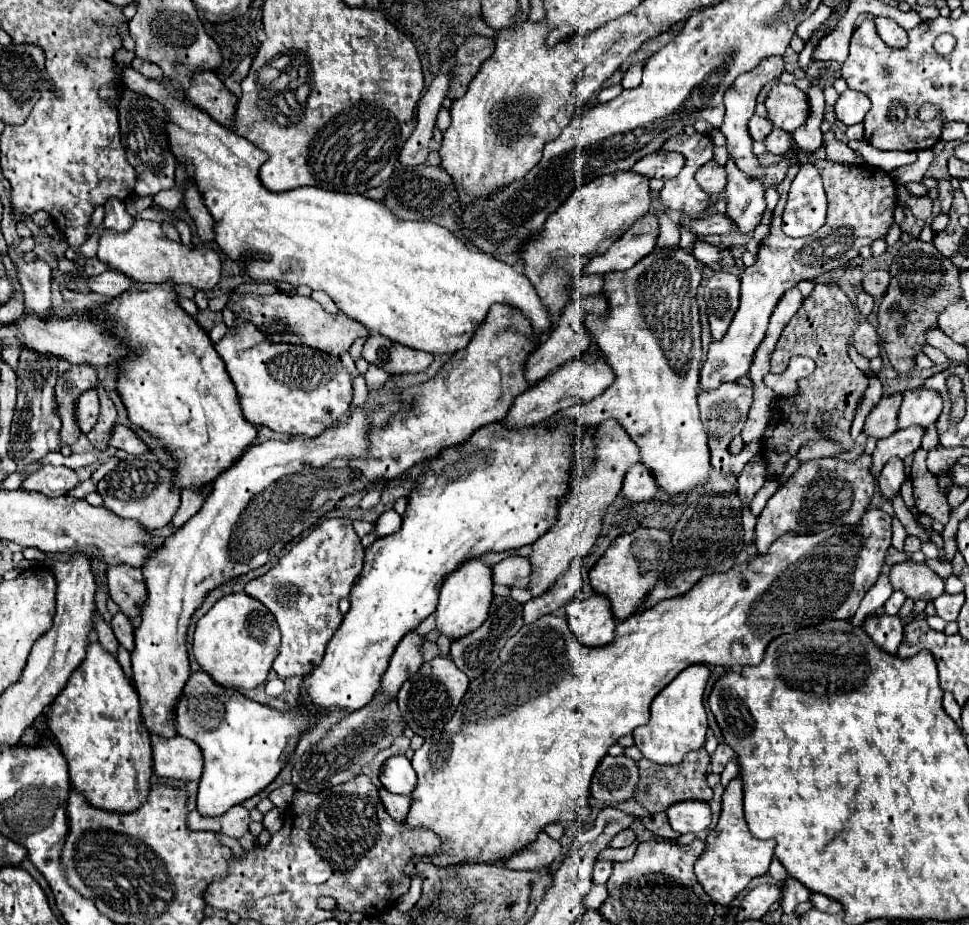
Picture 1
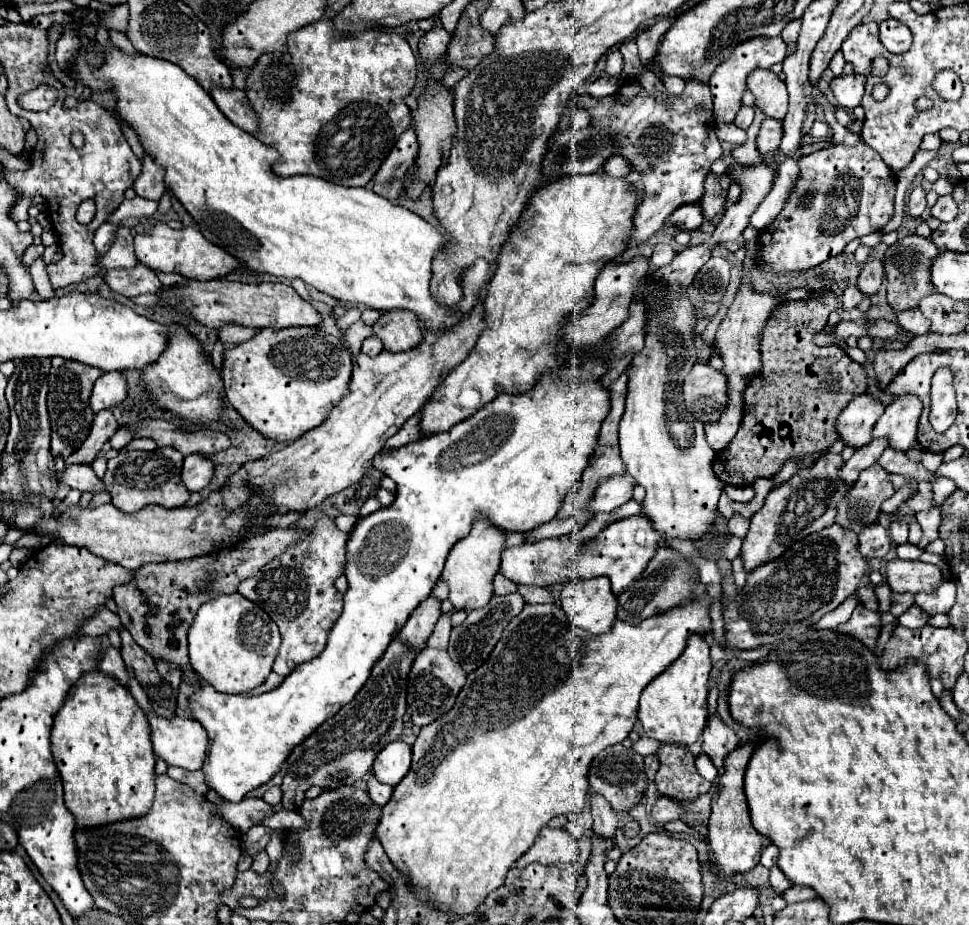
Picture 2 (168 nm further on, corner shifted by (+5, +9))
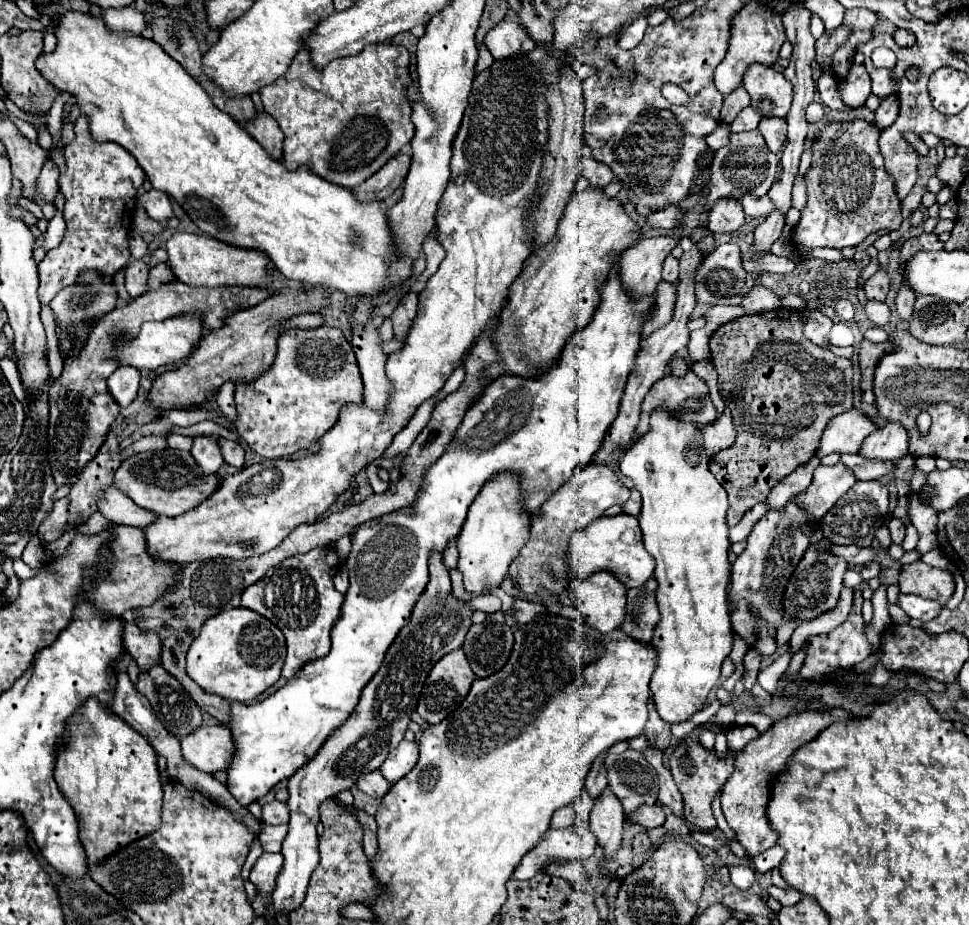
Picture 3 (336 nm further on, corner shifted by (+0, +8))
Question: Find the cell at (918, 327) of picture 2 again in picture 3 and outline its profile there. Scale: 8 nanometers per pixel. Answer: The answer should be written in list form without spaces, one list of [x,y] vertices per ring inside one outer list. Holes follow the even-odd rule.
[[[900,285],[898,287],[898,293],[896,293],[896,311],[898,311],[898,315],[904,319],[904,321],[908,321],[910,317],[912,317],[912,305],[914,305],[914,301],[916,301],[916,295],[914,295],[914,291],[908,287],[908,285]]]

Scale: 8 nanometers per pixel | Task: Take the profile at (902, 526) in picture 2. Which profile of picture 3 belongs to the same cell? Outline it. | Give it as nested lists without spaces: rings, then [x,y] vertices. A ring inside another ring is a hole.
[[[892,517],[892,519],[888,519],[886,521],[886,527],[888,527],[888,531],[890,531],[890,537],[892,537],[892,543],[902,543],[902,539],[904,539],[904,531],[906,531],[906,527],[904,527],[904,523],[900,521],[900,519],[896,519],[896,517]]]

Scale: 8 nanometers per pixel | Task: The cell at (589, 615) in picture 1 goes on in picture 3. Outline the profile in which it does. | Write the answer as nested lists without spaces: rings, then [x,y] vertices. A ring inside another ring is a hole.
[[[610,571],[572,579],[568,593],[586,623],[602,633],[618,629],[626,619],[626,587]]]

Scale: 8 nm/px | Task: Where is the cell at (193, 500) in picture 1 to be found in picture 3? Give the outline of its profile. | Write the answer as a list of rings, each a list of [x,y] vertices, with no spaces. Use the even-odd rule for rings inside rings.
[[[198,435],[194,437],[194,445],[192,445],[192,457],[196,459],[196,463],[200,465],[200,469],[210,475],[210,473],[218,473],[218,469],[224,465],[224,457],[218,445],[218,435]]]

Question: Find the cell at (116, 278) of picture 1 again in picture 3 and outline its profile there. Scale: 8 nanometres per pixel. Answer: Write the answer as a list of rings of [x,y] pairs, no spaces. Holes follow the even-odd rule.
[[[160,263],[160,265],[156,265],[154,269],[150,269],[148,289],[156,289],[156,287],[160,287],[160,285],[164,285],[164,283],[174,281],[174,279],[176,279],[176,277],[174,277],[172,269],[168,267],[168,263]]]

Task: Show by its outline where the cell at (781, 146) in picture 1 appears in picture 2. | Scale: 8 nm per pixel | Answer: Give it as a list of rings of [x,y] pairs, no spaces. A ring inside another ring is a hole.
[[[765,118],[757,136],[757,150],[763,154],[771,154],[779,148],[783,130],[781,130],[781,122],[775,118]]]

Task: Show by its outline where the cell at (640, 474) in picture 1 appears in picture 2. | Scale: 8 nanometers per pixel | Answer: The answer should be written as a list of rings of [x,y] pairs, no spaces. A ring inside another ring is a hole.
[[[615,474],[613,478],[603,478],[599,488],[593,494],[593,500],[589,502],[593,512],[609,512],[615,510],[619,506],[623,506],[625,502],[631,500],[633,488],[637,486],[637,482],[631,478],[631,474]]]

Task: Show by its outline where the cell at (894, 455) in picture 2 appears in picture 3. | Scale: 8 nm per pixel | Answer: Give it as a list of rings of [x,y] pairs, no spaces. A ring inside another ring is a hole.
[[[840,455],[840,463],[844,463],[852,471],[852,475],[856,475],[858,481],[882,479],[894,469],[892,461],[870,461],[860,455]]]

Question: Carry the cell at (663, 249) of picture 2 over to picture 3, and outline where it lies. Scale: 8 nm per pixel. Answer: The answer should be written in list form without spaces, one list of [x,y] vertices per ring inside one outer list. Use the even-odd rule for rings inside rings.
[[[672,255],[664,261],[664,271],[662,271],[662,279],[666,283],[674,283],[678,279],[678,259],[674,259]]]

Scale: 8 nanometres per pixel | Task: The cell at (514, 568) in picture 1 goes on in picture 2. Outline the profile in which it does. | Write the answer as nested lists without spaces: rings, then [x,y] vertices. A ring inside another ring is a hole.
[[[629,516],[599,532],[595,538],[577,546],[573,536],[561,536],[555,540],[539,540],[533,544],[521,544],[505,548],[501,554],[501,574],[515,584],[529,586],[551,586],[567,580],[579,578],[597,578],[607,576],[611,580],[613,594],[621,594],[627,590],[647,568],[649,560],[655,556],[659,548],[659,534],[649,522],[647,516]]]

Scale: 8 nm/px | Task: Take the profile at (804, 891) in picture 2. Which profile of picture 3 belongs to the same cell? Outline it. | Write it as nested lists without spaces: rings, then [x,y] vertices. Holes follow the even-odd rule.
[[[770,887],[768,889],[768,895],[772,895],[780,905],[792,905],[792,903],[798,903],[798,899],[802,899],[802,893],[796,891],[796,889],[780,889],[780,887]]]

